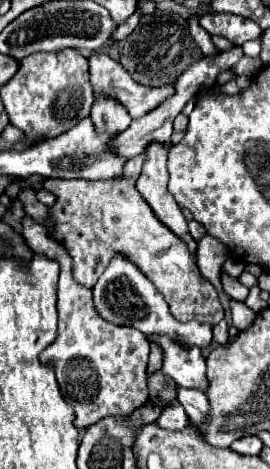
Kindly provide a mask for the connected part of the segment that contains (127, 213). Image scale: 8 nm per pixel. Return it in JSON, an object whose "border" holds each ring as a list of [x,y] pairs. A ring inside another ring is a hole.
{"border":[[[144,153],[132,157],[126,163],[126,177],[122,181],[44,179],[42,185],[46,191],[56,195],[56,201],[48,211],[48,237],[60,241],[70,253],[72,275],[78,285],[92,289],[110,259],[124,255],[154,283],[178,321],[186,323],[196,319],[200,323],[216,325],[224,317],[224,307],[218,301],[216,289],[200,275],[184,241],[180,241],[166,225],[160,225],[154,211],[134,187],[144,161]]]}

